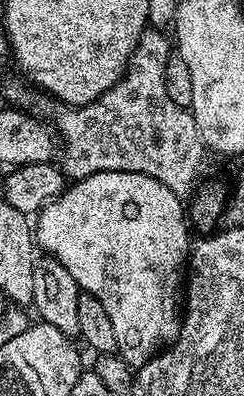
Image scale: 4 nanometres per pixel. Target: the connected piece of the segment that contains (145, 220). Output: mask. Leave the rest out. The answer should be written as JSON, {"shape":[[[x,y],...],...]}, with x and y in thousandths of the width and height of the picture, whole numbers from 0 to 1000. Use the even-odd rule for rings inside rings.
{"shape":[[[418,432],[381,437],[365,447],[295,460],[262,480],[258,490],[213,503],[176,520],[135,563],[135,591],[148,616],[176,624],[197,646],[234,652],[283,689],[299,689],[299,710],[316,710],[328,737],[389,745],[414,770],[430,770],[430,790],[447,790],[447,811],[463,811],[463,833],[480,838],[484,894],[541,932],[566,932],[598,922],[615,907],[684,884],[705,866],[725,861],[734,836],[750,828],[750,790],[758,765],[758,667],[775,654],[775,614],[766,624],[766,573],[775,553],[758,540],[758,513],[738,495],[709,487],[652,452],[611,447],[594,437],[545,437],[541,432]]]}

